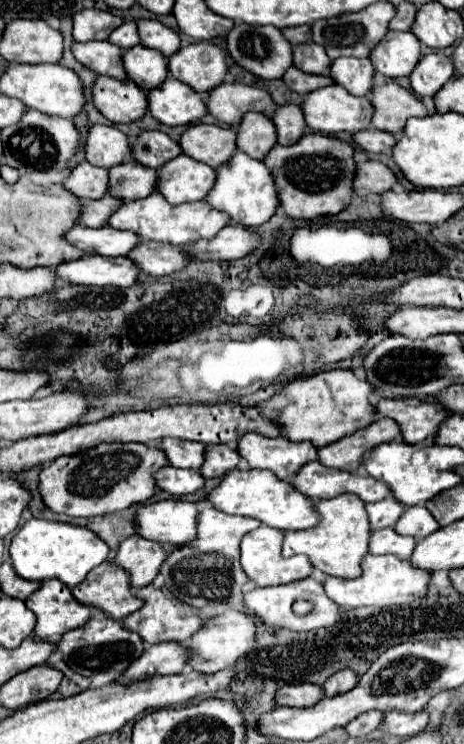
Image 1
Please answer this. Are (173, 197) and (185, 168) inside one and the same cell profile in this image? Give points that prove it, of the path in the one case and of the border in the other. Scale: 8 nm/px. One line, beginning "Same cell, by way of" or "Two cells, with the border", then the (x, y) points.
Same cell, by way of (171, 191)

